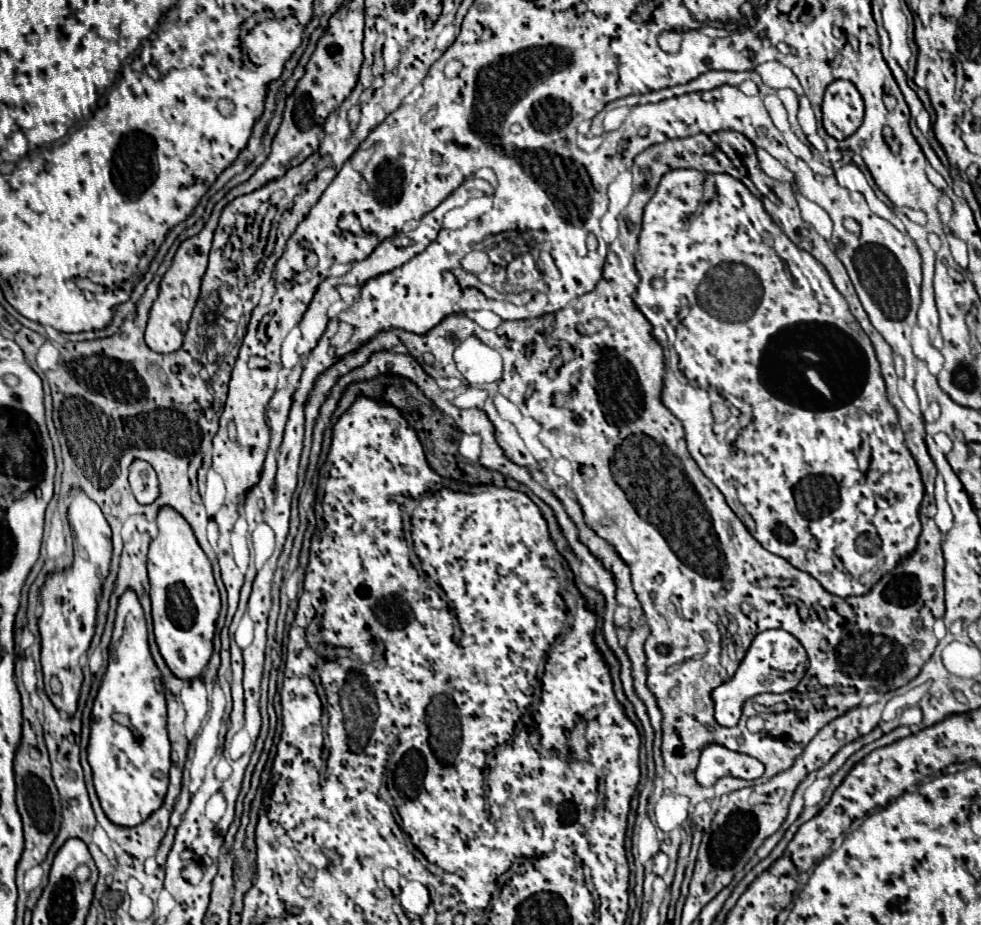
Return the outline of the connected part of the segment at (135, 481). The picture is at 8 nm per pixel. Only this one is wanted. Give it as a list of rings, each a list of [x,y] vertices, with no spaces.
[[[134,461],[130,465],[129,483],[133,495],[142,505],[150,505],[160,497],[158,477],[154,469],[144,461]]]

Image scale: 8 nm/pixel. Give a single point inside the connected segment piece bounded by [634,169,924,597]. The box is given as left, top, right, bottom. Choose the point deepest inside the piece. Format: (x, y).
(804, 475)

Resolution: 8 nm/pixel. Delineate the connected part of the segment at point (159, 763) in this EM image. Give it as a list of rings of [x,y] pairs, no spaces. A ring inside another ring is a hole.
[[[126,591],[118,603],[108,669],[92,707],[88,763],[94,773],[100,805],[114,825],[136,827],[164,803],[172,765],[166,733],[164,685],[148,649],[146,621],[134,591]],[[116,713],[126,715],[128,725],[118,723],[114,719]]]

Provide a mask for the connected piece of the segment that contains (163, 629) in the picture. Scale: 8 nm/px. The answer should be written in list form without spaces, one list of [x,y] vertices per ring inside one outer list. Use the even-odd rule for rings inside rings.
[[[170,507],[158,513],[158,537],[150,543],[148,575],[154,637],[166,665],[184,681],[202,679],[212,657],[212,637],[220,611],[220,595],[212,577],[212,567],[200,549],[190,525]]]

